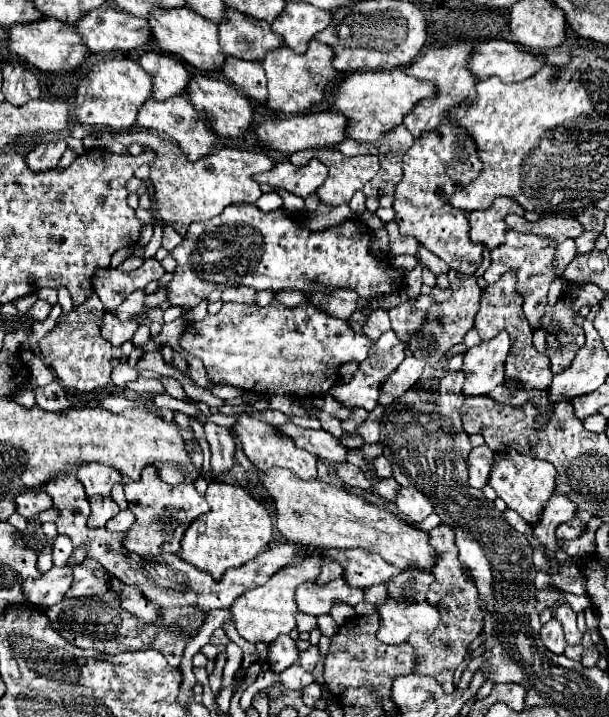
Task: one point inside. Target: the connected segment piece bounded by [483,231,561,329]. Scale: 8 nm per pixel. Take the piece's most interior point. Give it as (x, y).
(533, 257)

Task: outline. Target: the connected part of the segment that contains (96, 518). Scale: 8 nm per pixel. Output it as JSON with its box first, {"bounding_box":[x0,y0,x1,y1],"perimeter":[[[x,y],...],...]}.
{"bounding_box":[89,497,119,527],"perimeter":[[[91,497],[89,503],[91,503],[91,515],[89,515],[91,527],[103,527],[111,517],[119,513],[119,507],[111,497]]]}

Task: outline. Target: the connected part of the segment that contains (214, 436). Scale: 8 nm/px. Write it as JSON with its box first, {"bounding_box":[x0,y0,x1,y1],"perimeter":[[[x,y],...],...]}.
{"bounding_box":[205,423,235,475],"perimeter":[[[205,423],[205,437],[211,445],[211,475],[219,475],[221,471],[229,471],[235,459],[235,437],[229,429],[219,427],[215,423]]]}

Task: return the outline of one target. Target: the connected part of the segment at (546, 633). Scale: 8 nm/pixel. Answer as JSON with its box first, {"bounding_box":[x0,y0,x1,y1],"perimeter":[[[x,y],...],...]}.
{"bounding_box":[541,617,567,653],"perimeter":[[[551,617],[547,625],[543,625],[541,641],[545,643],[545,647],[549,647],[551,653],[563,653],[563,649],[567,647],[567,641],[563,635],[563,625],[555,617]]]}

